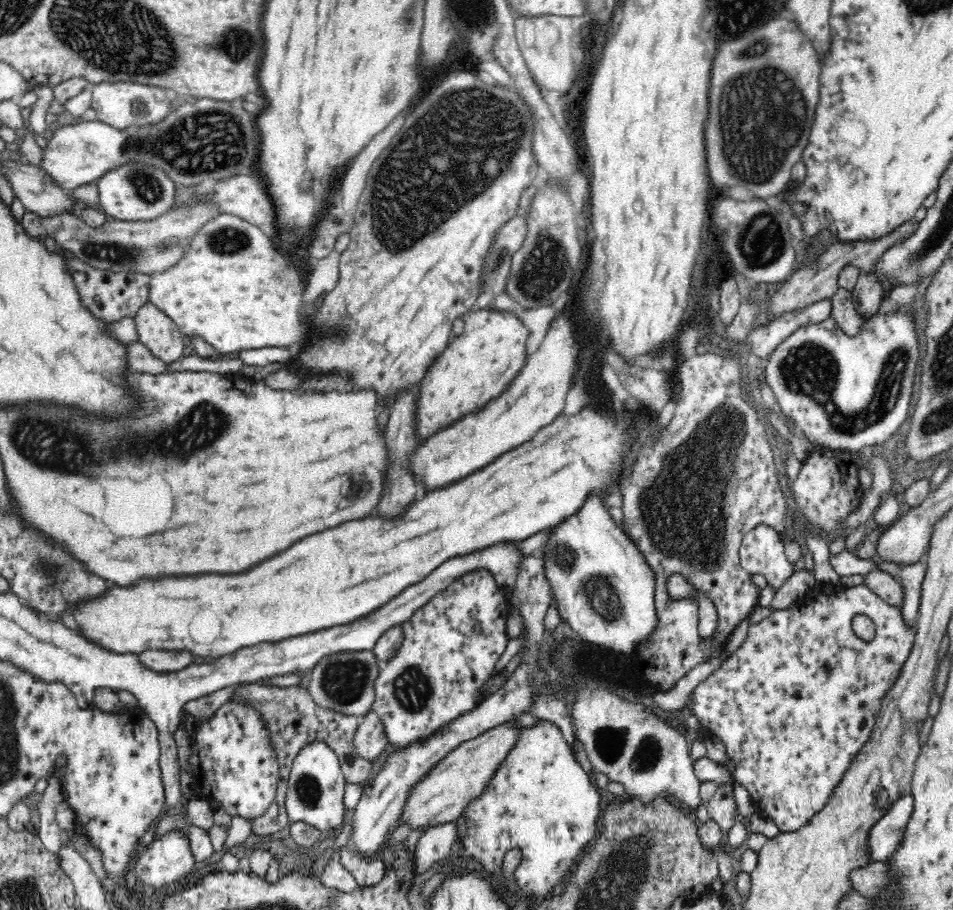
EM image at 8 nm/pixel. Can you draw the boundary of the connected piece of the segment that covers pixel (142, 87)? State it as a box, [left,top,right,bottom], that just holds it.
[91,82,174,127]

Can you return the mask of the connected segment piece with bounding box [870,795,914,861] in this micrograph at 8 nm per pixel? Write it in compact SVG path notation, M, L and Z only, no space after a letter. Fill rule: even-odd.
M906 795L875 824L870 834L870 847L876 861L886 861L900 848L908 821L914 812L914 798Z

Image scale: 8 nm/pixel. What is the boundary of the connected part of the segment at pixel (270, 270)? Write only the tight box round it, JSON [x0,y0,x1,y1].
[149,213,310,354]

